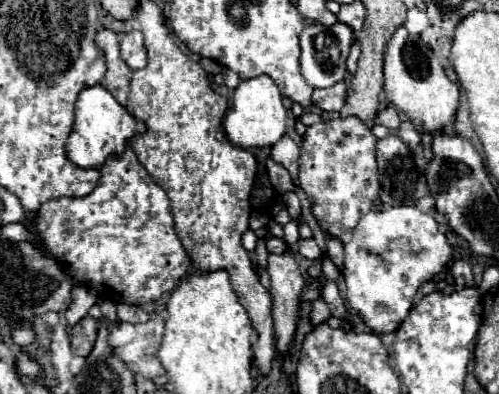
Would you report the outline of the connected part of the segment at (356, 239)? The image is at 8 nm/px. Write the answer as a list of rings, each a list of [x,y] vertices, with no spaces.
[[[416,206],[386,208],[380,212],[368,212],[360,218],[358,226],[352,230],[352,238],[344,244],[344,278],[346,278],[346,302],[350,310],[362,318],[362,322],[376,334],[394,332],[410,314],[416,290],[432,280],[452,258],[452,246],[446,236],[438,230],[438,222],[418,210]]]

